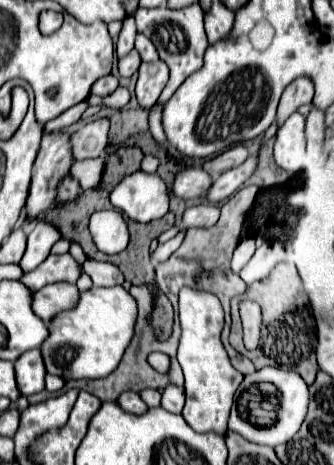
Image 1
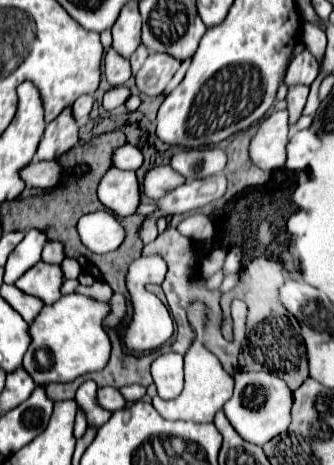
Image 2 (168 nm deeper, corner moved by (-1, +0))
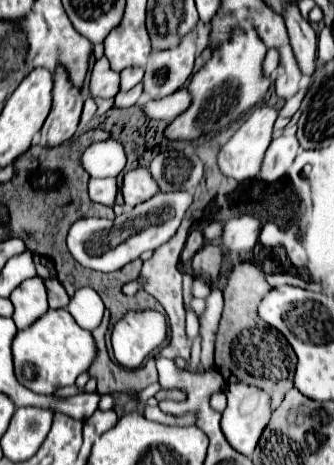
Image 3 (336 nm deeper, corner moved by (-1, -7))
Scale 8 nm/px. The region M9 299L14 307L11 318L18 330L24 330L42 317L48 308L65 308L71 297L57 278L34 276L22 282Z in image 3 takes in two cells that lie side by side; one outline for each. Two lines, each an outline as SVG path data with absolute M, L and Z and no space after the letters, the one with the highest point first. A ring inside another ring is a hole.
M39 276L22 282L9 299L14 307L11 318L18 330L30 327L49 308L44 280Z
M43 278L47 292L49 308L65 308L69 305L71 297L66 293L57 278Z

